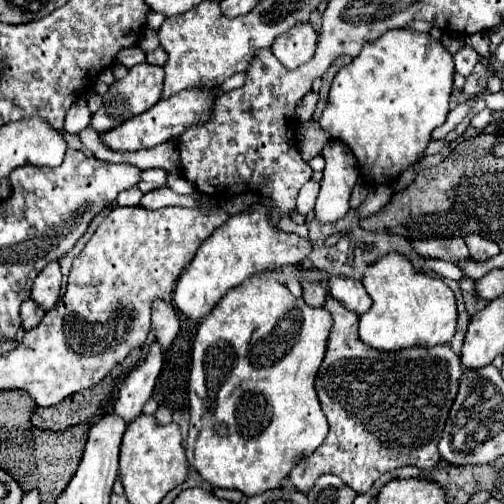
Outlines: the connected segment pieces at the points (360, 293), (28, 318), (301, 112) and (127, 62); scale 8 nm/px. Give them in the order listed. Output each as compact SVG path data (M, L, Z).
M332 276L330 288L328 292L340 300L344 306L348 306L348 310L352 310L354 314L362 316L364 312L370 310L370 298L362 286L362 282L352 280L352 278L342 278L342 276Z
M28 298L28 300L22 304L22 310L20 310L24 330L34 328L34 326L42 320L42 316L44 316L44 314L46 314L46 312L44 312L44 308L42 308L42 306L38 306L32 298Z
M306 94L306 96L300 100L300 104L298 104L298 108L296 108L296 114L298 114L298 120L300 120L300 122L306 122L306 120L312 118L312 114L314 114L314 110L316 110L316 102L318 102L318 94Z
M138 46L124 48L117 55L117 62L124 65L127 69L134 67L142 62L145 62L146 55Z

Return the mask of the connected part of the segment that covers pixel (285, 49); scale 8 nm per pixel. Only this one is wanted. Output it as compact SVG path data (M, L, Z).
M310 24L296 26L288 30L288 34L276 38L276 42L272 44L272 54L280 60L280 64L286 70L296 70L298 66L312 60L316 42L318 34Z

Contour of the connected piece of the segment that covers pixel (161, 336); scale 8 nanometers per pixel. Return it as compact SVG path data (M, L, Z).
M154 302L152 304L152 336L160 344L162 352L166 352L180 330L180 320L172 304Z

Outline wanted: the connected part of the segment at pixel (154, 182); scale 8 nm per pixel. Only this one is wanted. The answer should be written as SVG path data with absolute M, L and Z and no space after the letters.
M142 170L142 178L140 178L140 190L142 192L150 192L150 190L156 190L160 186L166 186L166 176L168 172L166 170Z

